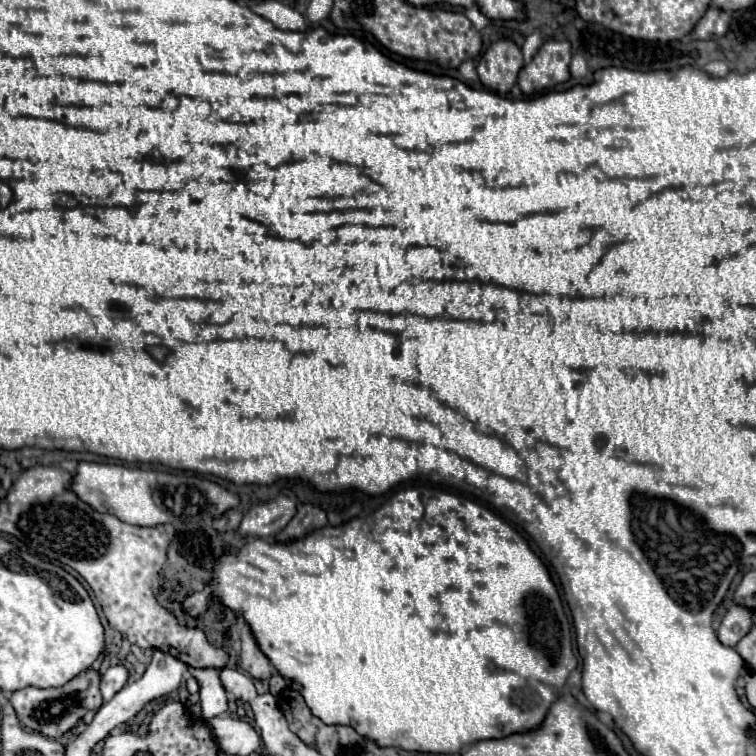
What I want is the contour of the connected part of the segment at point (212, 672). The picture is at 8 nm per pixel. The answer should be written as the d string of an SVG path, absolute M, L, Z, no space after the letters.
M190 668L190 674L200 684L200 708L204 718L214 718L228 710L228 694L220 682L218 668Z

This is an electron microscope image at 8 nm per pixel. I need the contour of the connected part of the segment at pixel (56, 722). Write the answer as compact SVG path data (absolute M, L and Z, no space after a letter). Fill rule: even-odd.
M86 670L82 672L78 678L70 680L68 684L60 686L60 688L34 688L34 686L28 686L24 690L18 690L10 696L10 704L14 706L16 714L18 714L18 720L34 730L34 732L40 732L44 736L50 736L50 738L58 738L62 734L66 734L68 730L72 730L80 720L82 716L100 706L102 704L102 696L100 696L100 676L98 672L94 670Z

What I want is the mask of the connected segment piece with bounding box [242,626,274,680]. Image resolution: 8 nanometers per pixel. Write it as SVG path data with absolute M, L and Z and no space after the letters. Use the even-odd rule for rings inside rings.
M242 626L242 670L256 680L270 680L274 672L270 660L258 650L248 626Z

